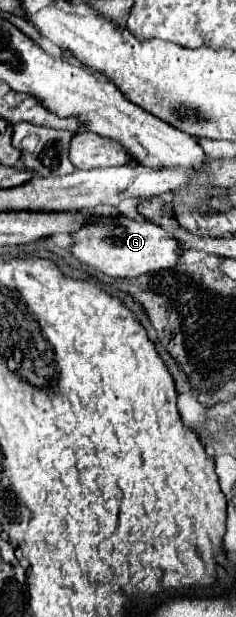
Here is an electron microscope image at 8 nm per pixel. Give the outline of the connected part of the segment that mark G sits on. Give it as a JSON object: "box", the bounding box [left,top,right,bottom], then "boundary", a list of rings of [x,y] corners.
{"box":[70,217,182,277],"boundary":[[[110,217],[102,219],[102,223],[86,225],[84,229],[74,233],[74,245],[70,247],[72,255],[94,269],[110,277],[138,277],[150,271],[172,269],[178,265],[182,255],[180,241],[166,233],[160,225],[150,221],[134,221],[128,217]]]}

